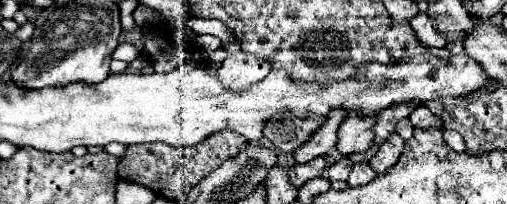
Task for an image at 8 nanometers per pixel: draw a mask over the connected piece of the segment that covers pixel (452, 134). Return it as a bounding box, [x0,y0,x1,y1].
[444,130,464,152]

